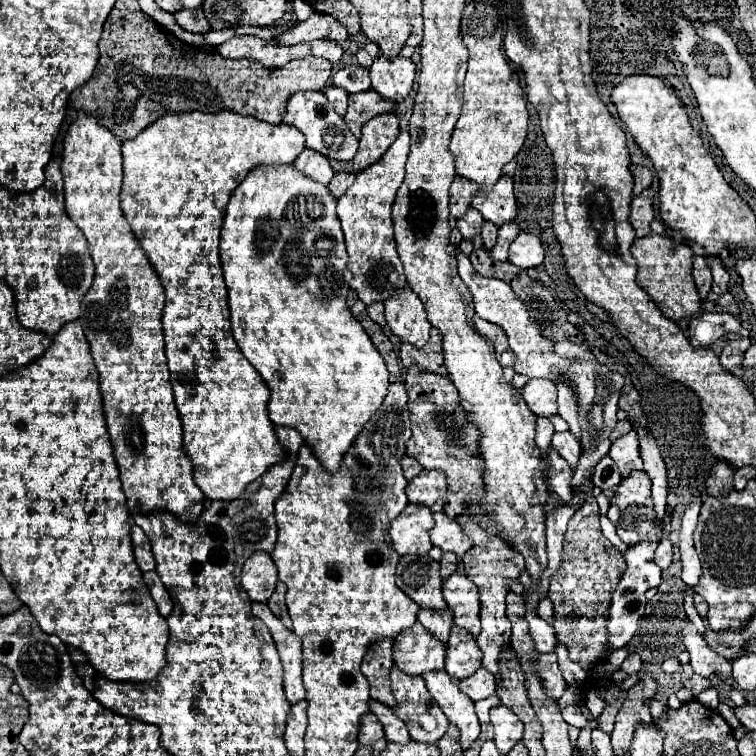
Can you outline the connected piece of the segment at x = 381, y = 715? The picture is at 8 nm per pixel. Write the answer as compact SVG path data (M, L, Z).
M370 700L370 712L376 714L376 718L380 720L380 724L384 726L386 740L398 742L398 744L408 744L410 742L406 726L394 716L394 712L388 706L384 706L384 704L376 702L376 700Z

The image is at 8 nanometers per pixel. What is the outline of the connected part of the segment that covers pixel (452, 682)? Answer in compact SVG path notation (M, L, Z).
M430 670L424 672L422 678L426 680L428 692L442 708L446 718L458 726L460 730L460 744L464 750L478 738L480 722L474 712L474 702L458 690L458 680L450 676L446 670Z

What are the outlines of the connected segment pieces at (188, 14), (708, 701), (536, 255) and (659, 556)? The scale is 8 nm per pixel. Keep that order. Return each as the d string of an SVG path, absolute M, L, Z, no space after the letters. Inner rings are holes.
M194 8L194 10L180 10L180 12L176 12L174 16L176 16L176 22L180 24L180 28L184 28L184 30L188 30L188 32L206 34L206 32L212 30L200 8Z
M708 688L708 690L700 692L700 694L696 696L696 700L698 700L700 704L704 704L706 708L712 708L712 710L716 710L716 706L720 704L720 700L718 700L718 692L716 692L714 688Z
M520 232L510 246L510 262L520 268L536 268L544 260L544 248L538 236L530 232Z
M662 540L656 548L656 564L666 570L672 562L672 542L670 540Z

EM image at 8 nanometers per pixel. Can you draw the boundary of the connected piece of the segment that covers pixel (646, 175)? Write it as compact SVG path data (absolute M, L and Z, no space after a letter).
M634 166L632 168L632 174L634 174L634 194L640 194L642 190L646 190L652 182L652 174L648 168L644 166Z

